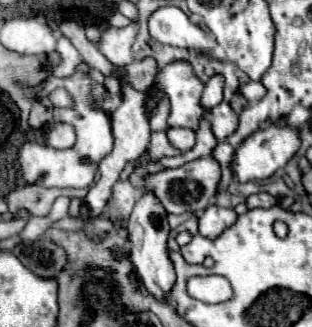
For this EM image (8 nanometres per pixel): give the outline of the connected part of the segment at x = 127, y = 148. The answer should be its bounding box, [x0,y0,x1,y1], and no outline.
[68,83,150,219]

